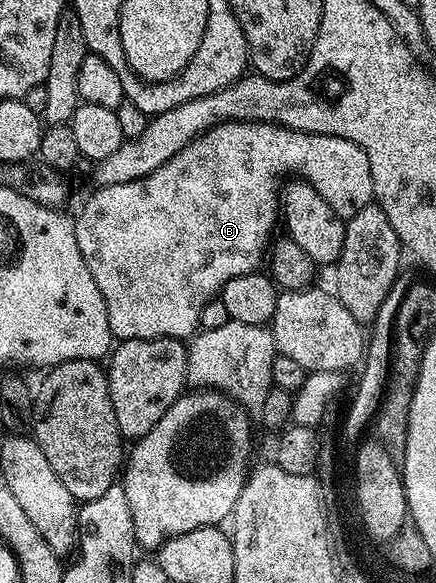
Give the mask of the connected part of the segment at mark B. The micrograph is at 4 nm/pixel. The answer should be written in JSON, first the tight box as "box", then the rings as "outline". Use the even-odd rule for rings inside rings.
{"box":[74,121,374,341],"outline":[[[220,121],[220,122],[218,122],[218,123],[217,123],[217,124],[216,124],[216,126],[214,126],[214,127],[209,127],[209,128],[208,128],[208,129],[207,129],[207,130],[206,130],[206,131],[204,131],[204,133],[203,133],[203,134],[200,134],[200,135],[198,135],[198,136],[196,136],[196,138],[195,138],[195,139],[191,139],[191,141],[189,141],[189,142],[188,142],[188,144],[187,144],[187,145],[185,145],[185,146],[184,146],[184,147],[183,147],[183,148],[182,148],[182,149],[181,149],[181,151],[179,151],[179,152],[178,152],[178,153],[174,153],[174,157],[170,157],[170,161],[166,161],[166,163],[165,163],[165,164],[164,164],[164,165],[162,165],[162,166],[161,166],[161,167],[159,167],[159,168],[158,168],[158,169],[154,169],[154,173],[150,173],[150,174],[149,174],[149,175],[148,175],[148,176],[147,176],[147,177],[146,177],[146,178],[145,178],[145,179],[139,179],[139,180],[138,180],[138,181],[126,181],[126,185],[110,185],[110,186],[109,186],[109,187],[96,187],[96,188],[95,188],[95,190],[93,190],[93,192],[94,192],[94,193],[93,193],[93,195],[92,195],[92,196],[90,196],[90,197],[89,197],[89,199],[88,199],[88,200],[86,200],[86,201],[85,201],[85,203],[84,203],[84,208],[82,208],[82,209],[81,209],[81,211],[80,211],[80,216],[78,216],[78,217],[77,217],[77,216],[75,216],[75,219],[74,219],[74,222],[75,222],[75,224],[76,224],[76,236],[77,236],[77,237],[78,237],[78,249],[82,249],[82,257],[83,257],[83,258],[84,258],[84,260],[85,260],[85,261],[86,261],[86,269],[90,269],[90,277],[94,277],[94,285],[98,285],[98,293],[102,293],[102,301],[106,301],[106,317],[110,317],[110,329],[111,329],[111,330],[112,330],[112,333],[113,333],[113,336],[115,336],[115,338],[116,338],[116,339],[117,339],[117,340],[120,340],[120,341],[123,341],[123,340],[125,340],[125,339],[178,339],[178,340],[181,340],[181,341],[184,341],[184,340],[187,340],[187,339],[188,339],[188,338],[189,338],[189,337],[191,337],[191,336],[193,336],[193,335],[195,335],[195,334],[197,334],[197,331],[198,331],[198,328],[199,328],[199,327],[200,327],[200,318],[201,318],[201,317],[202,317],[202,309],[203,309],[203,308],[204,308],[204,307],[205,307],[205,306],[206,306],[206,305],[207,305],[207,304],[208,304],[208,302],[209,302],[209,301],[210,301],[210,300],[211,300],[211,299],[214,299],[214,298],[217,298],[217,296],[219,296],[219,294],[220,294],[220,290],[222,290],[222,289],[223,289],[223,287],[224,287],[224,286],[225,286],[225,285],[226,285],[226,281],[234,281],[234,277],[238,277],[238,276],[239,276],[239,275],[250,275],[250,274],[253,274],[253,273],[256,273],[256,272],[259,272],[259,271],[260,271],[260,270],[261,270],[261,267],[260,267],[260,262],[262,262],[262,261],[263,261],[263,259],[264,259],[264,262],[265,262],[265,259],[266,259],[266,252],[267,252],[267,251],[268,251],[268,250],[269,250],[269,247],[270,247],[270,244],[271,244],[271,243],[272,243],[272,242],[273,242],[273,239],[274,239],[274,234],[273,234],[273,235],[272,235],[272,230],[274,230],[274,229],[275,229],[275,227],[276,227],[276,223],[277,223],[277,227],[278,227],[278,216],[279,216],[279,215],[280,215],[280,214],[281,214],[281,211],[282,211],[282,182],[281,182],[281,183],[280,183],[280,175],[284,175],[284,174],[288,174],[288,175],[292,175],[292,176],[288,176],[288,177],[299,177],[299,178],[300,178],[300,179],[301,179],[301,180],[303,180],[303,182],[305,182],[305,183],[308,183],[308,184],[310,184],[310,185],[311,185],[311,186],[312,186],[312,188],[313,188],[313,189],[314,189],[314,190],[315,190],[315,191],[316,191],[316,192],[317,192],[317,193],[318,193],[318,194],[319,194],[319,195],[320,195],[320,196],[321,196],[321,197],[322,197],[322,198],[324,198],[324,200],[326,200],[326,201],[327,201],[327,202],[328,202],[328,204],[329,204],[329,205],[330,205],[330,209],[334,209],[334,210],[335,210],[335,211],[336,211],[336,212],[338,212],[338,214],[340,214],[340,217],[341,217],[341,219],[343,219],[343,220],[345,220],[345,221],[347,221],[347,220],[348,220],[348,219],[350,219],[350,218],[352,218],[352,217],[354,217],[354,215],[355,215],[355,214],[356,214],[356,213],[358,213],[358,211],[359,211],[359,210],[360,210],[360,209],[365,209],[365,207],[366,207],[366,206],[368,206],[368,205],[369,205],[369,204],[371,204],[371,203],[372,203],[372,202],[373,202],[373,199],[374,199],[374,196],[373,196],[373,193],[372,193],[372,190],[373,190],[373,189],[374,189],[374,181],[373,181],[373,180],[372,180],[372,178],[371,178],[371,177],[370,177],[370,161],[369,161],[369,160],[368,160],[368,158],[367,158],[367,157],[366,157],[366,153],[365,153],[365,152],[364,152],[364,151],[363,151],[363,149],[361,149],[361,147],[359,147],[359,146],[358,146],[358,145],[354,145],[354,141],[346,141],[346,140],[345,140],[345,139],[343,139],[343,138],[342,138],[342,137],[334,137],[334,136],[333,136],[333,135],[315,135],[315,134],[314,134],[314,132],[313,132],[313,131],[295,131],[295,130],[294,130],[294,129],[292,129],[292,128],[290,128],[290,127],[282,127],[282,126],[279,126],[279,125],[277,125],[277,124],[274,124],[274,123],[263,123],[263,122],[261,122],[261,121]]]}

